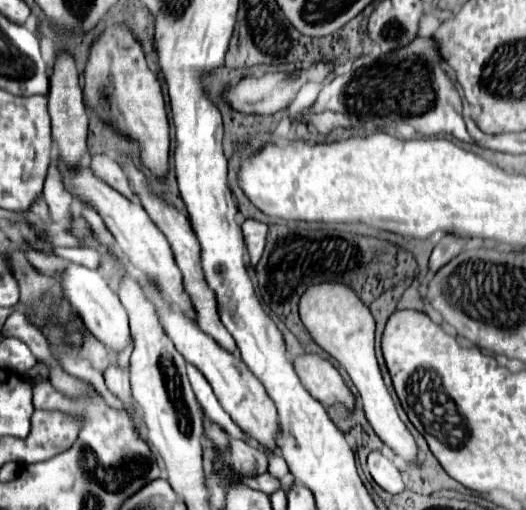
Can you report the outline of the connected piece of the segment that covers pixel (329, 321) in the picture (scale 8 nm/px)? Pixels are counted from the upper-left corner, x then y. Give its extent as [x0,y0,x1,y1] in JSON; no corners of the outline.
[300,283,420,465]

